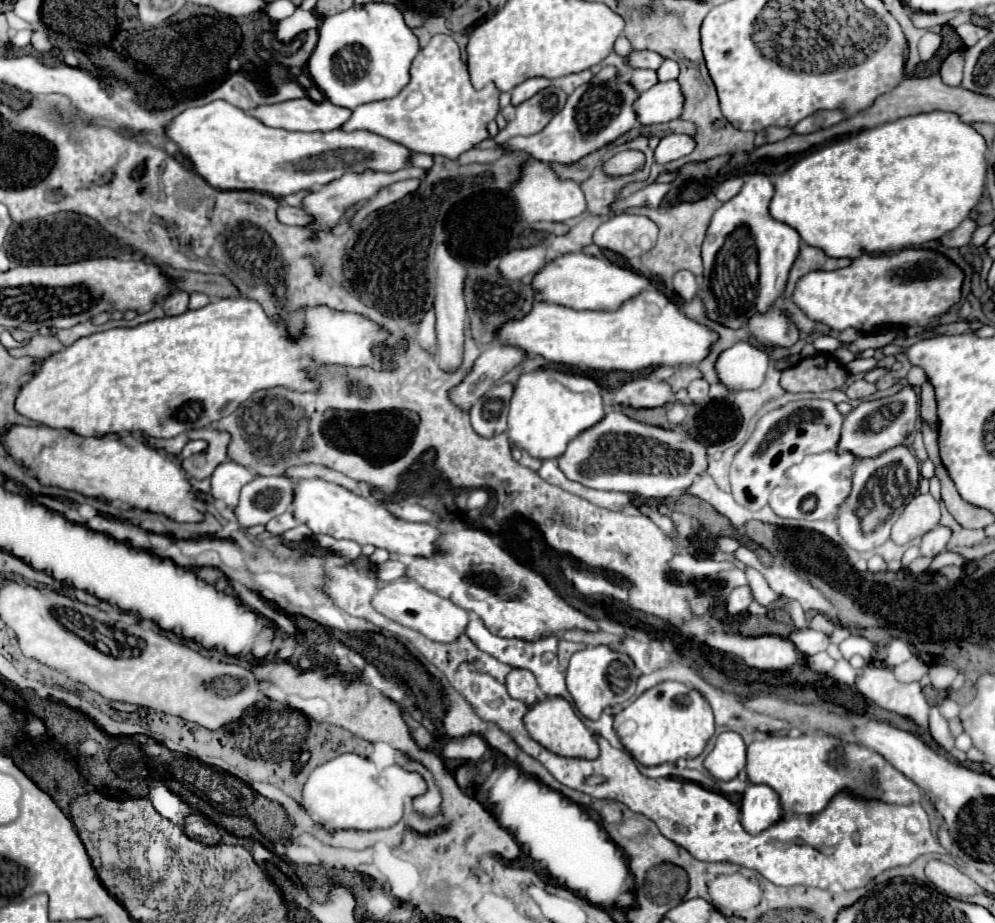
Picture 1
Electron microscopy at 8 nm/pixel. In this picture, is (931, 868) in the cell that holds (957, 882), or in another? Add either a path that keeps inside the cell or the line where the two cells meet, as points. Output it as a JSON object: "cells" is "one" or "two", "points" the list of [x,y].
{"cells":"one","points":[[945,869]]}

